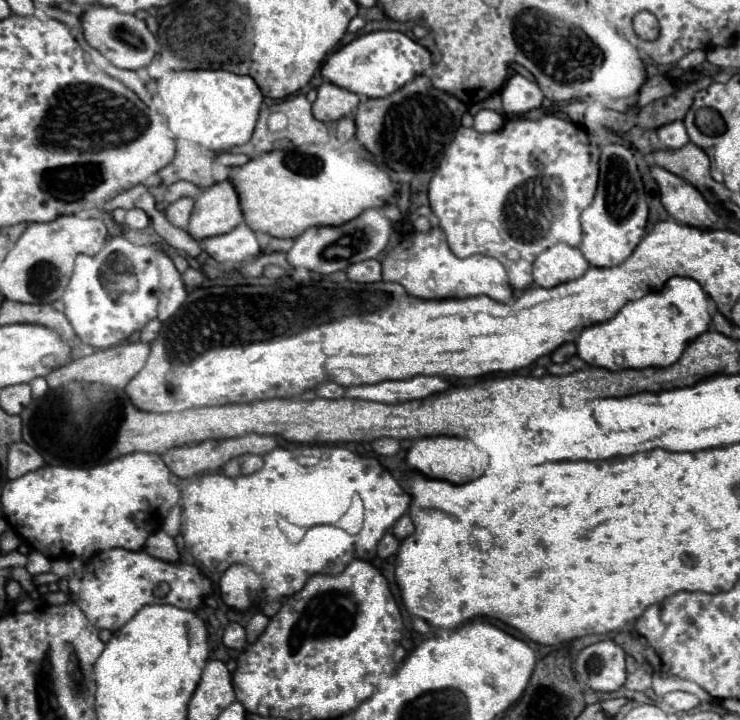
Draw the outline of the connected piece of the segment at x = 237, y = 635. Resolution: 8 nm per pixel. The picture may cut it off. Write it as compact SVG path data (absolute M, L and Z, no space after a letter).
M230 624L226 630L224 630L224 636L222 636L224 644L228 648L234 648L234 650L244 650L246 648L246 634L244 634L244 628L240 624Z

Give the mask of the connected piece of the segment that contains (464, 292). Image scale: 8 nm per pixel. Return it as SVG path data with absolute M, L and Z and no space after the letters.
M432 228L428 234L416 232L414 236L402 240L392 252L382 260L382 280L398 282L410 296L422 300L446 300L446 298L470 298L470 296L488 296L496 302L510 302L514 290L508 282L506 268L490 256L474 254L468 258L456 258L440 228Z

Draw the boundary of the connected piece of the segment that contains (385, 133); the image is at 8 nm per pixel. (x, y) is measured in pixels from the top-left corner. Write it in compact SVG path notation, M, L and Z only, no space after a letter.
M416 76L416 80L410 80L392 96L366 98L366 102L362 100L358 104L354 114L358 130L356 138L378 162L394 172L436 170L444 150L460 126L464 110L466 106L460 100L432 88L428 76Z

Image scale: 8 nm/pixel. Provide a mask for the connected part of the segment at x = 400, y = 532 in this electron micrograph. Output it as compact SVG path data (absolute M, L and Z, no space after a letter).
M404 514L404 516L402 516L400 520L396 520L396 524L392 526L392 534L394 534L398 540L408 538L412 532L414 532L414 524L412 524L412 520L410 520L408 514Z

